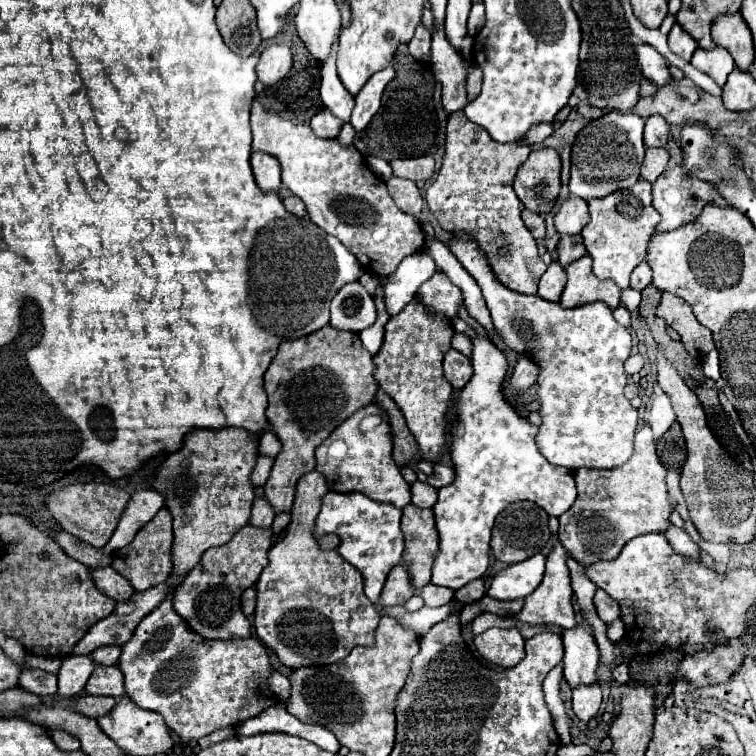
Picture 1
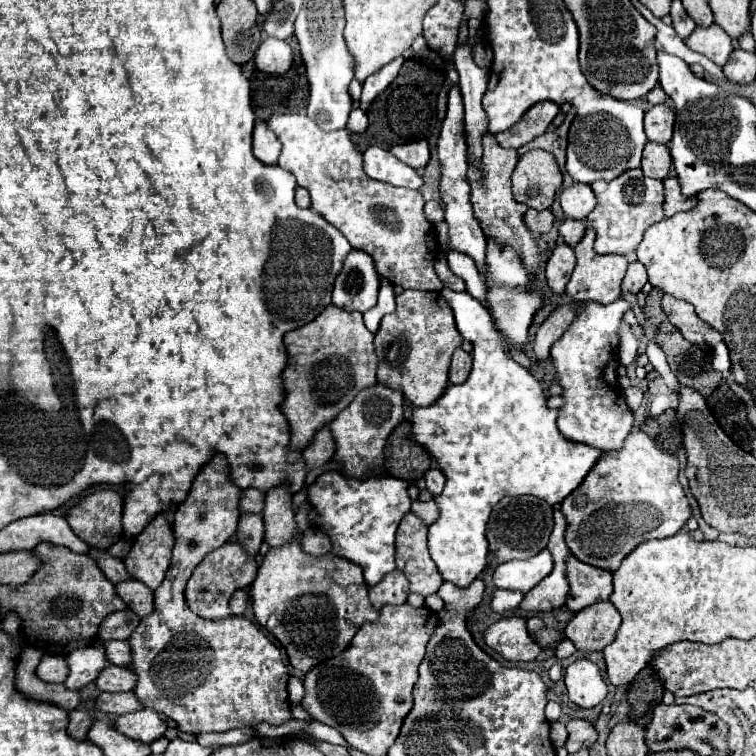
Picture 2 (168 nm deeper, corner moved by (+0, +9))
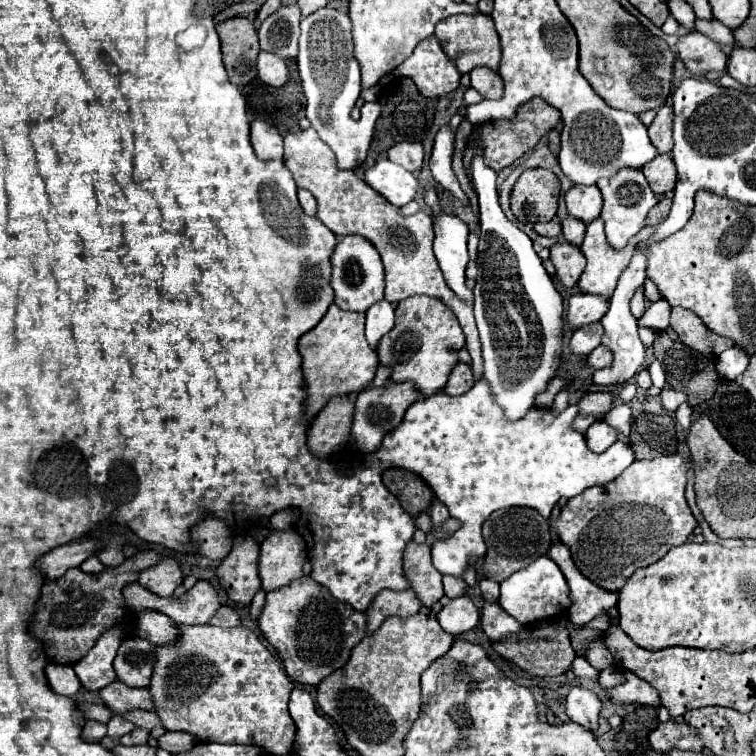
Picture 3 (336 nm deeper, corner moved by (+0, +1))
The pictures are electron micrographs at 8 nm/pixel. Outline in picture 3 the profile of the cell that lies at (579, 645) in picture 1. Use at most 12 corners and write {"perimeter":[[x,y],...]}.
{"perimeter":[[573,687],[565,711],[573,723],[597,731],[601,701]]}

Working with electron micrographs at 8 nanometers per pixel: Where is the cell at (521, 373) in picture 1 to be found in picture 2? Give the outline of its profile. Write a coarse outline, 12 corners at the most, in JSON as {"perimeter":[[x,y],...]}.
{"perimeter":[[569,307],[555,309],[539,327],[533,357],[545,361],[551,345],[573,321]]}

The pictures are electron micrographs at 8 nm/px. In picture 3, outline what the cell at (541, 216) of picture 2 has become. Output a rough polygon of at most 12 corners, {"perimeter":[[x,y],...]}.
{"perimeter":[[557,219],[537,223],[535,231],[545,237],[559,237],[561,223]]}

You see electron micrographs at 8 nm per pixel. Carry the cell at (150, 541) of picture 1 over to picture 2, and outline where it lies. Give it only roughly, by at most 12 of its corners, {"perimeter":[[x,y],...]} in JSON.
{"perimeter":[[159,513],[123,559],[127,573],[157,589],[171,563],[173,533]]}

